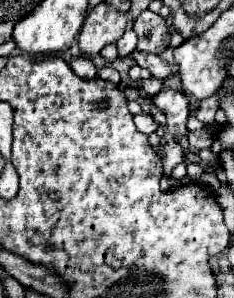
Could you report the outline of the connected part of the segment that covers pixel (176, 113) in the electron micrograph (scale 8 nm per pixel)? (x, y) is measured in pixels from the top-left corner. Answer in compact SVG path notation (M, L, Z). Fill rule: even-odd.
M161 90L155 98L153 104L157 110L161 110L167 118L167 132L175 138L187 134L187 118L189 118L189 102L187 96L179 90Z

